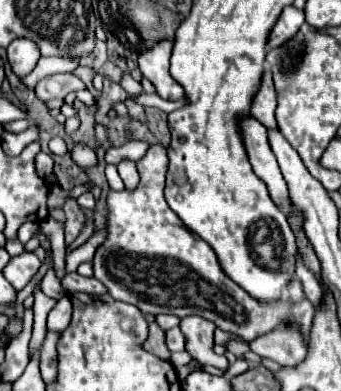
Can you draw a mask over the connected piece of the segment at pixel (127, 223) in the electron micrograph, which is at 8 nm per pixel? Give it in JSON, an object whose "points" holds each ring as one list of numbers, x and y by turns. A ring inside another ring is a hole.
{"points":[[153,145,147,155,137,161,137,169,141,181,135,189,107,191,107,237,97,247,93,259,95,279,107,287,113,299,127,301,151,315,199,315,213,321,219,329,243,337,245,341,253,341,283,321,297,321,305,337,309,337,313,305,307,299,295,305,287,301,255,301,223,273,213,249,193,231,189,231,169,209,163,197,167,147]]}

